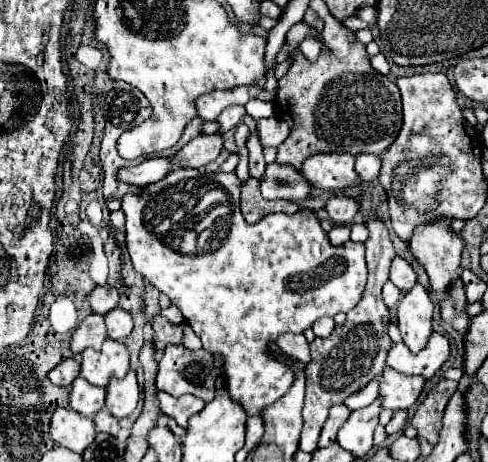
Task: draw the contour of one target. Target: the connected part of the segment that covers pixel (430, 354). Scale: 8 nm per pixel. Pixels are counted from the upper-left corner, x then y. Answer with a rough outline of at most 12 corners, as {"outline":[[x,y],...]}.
{"outline":[[432,333],[420,353],[404,343],[388,352],[388,367],[430,379],[448,359],[450,345]]}

